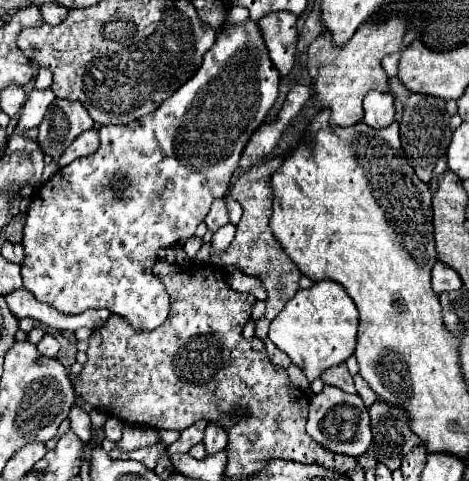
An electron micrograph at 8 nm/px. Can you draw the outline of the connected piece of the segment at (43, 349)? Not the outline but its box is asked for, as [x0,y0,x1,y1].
[37,334,59,358]

